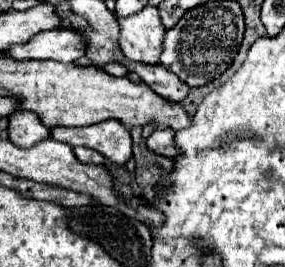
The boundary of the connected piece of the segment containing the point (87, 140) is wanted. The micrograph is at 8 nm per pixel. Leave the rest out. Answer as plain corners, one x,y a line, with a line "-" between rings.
106,120
82,128
54,128
50,130
50,136
70,146
86,146
98,150
114,164
126,164
126,160
132,156
130,132
118,120

